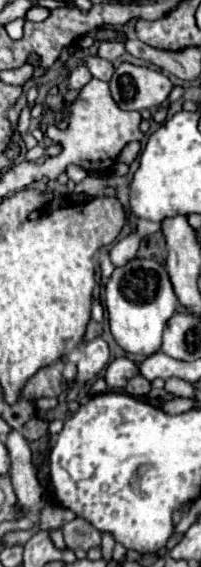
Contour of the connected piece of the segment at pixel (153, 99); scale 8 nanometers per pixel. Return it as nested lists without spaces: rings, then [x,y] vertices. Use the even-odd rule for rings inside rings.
[[[123,62],[109,80],[111,96],[121,110],[157,110],[173,84],[163,72]]]

